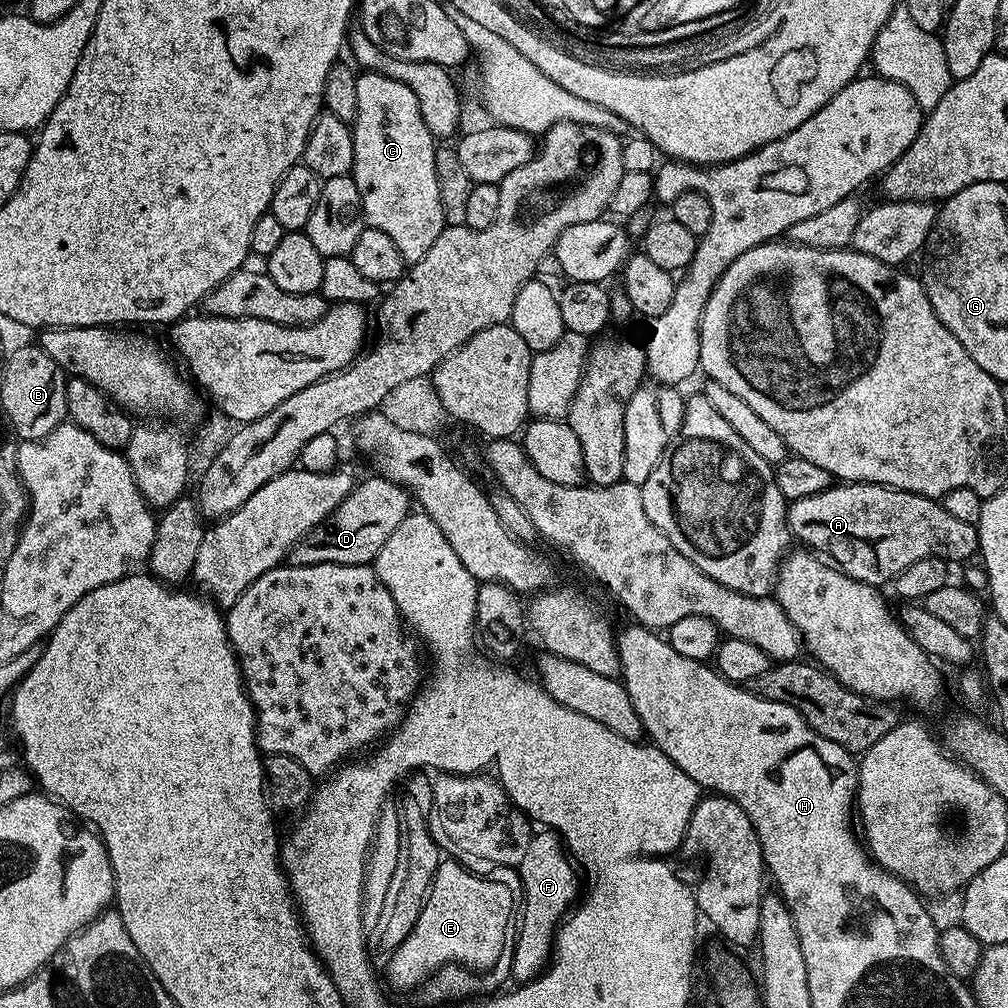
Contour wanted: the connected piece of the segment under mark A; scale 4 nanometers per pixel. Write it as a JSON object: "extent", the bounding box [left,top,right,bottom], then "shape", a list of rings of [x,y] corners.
{"extent":[786,482,982,586],"shape":[[[840,482],[810,498],[791,501],[786,508],[786,524],[791,535],[795,539],[797,536],[804,543],[801,545],[819,550],[821,553],[829,552],[824,554],[831,557],[841,572],[855,580],[877,586],[884,586],[887,580],[889,583],[914,560],[939,558],[944,562],[969,561],[968,558],[979,553],[982,535],[977,525],[961,522],[958,518],[946,514],[944,505],[939,499],[919,496],[913,492],[902,492],[898,488],[887,488],[884,484],[851,482]]]}

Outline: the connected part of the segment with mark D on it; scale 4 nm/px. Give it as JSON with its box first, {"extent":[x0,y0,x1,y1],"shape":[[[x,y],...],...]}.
{"extent":[286,474,410,565],"shape":[[[375,474],[369,475],[369,480],[364,480],[355,485],[343,502],[329,513],[316,528],[305,532],[295,544],[292,545],[286,556],[287,563],[293,564],[366,564],[371,565],[376,555],[386,546],[386,538],[398,530],[400,523],[410,515],[410,497],[404,489],[389,480],[382,479]]]}

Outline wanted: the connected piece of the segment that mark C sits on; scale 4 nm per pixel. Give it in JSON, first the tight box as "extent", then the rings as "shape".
{"extent":[351,71,444,265],"shape":[[[365,71],[357,75],[358,110],[355,120],[351,121],[352,141],[354,142],[354,162],[352,181],[358,186],[362,198],[365,225],[374,230],[382,230],[404,259],[405,265],[417,264],[434,246],[438,234],[444,229],[442,198],[438,198],[438,178],[434,170],[434,154],[438,144],[426,122],[422,110],[418,110],[418,98],[408,86],[377,72]]]}

